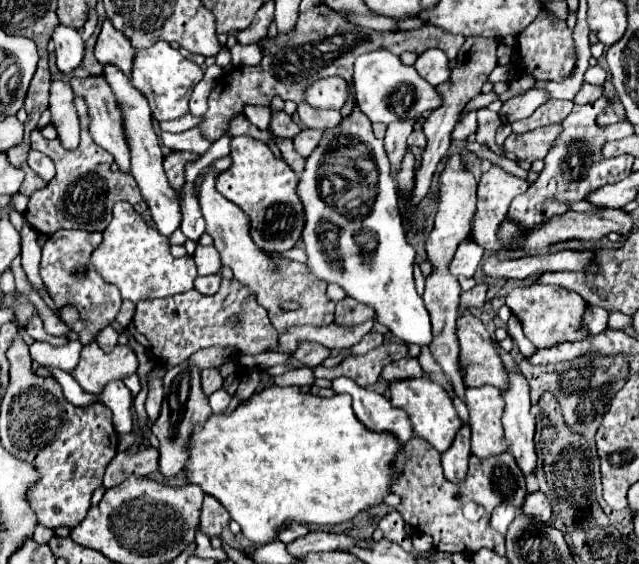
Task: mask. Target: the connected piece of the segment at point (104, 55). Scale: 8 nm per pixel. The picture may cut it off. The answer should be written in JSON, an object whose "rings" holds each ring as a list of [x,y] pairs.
{"rings":[[[106,20],[102,24],[102,32],[98,36],[94,54],[102,66],[112,64],[112,66],[120,68],[126,76],[132,74],[132,62],[134,62],[136,50],[132,48],[132,44],[126,40],[126,36],[122,32],[116,32],[116,28],[112,26],[110,20]]]}

